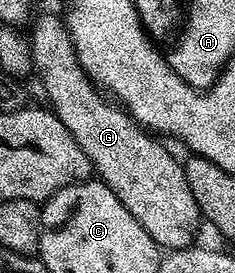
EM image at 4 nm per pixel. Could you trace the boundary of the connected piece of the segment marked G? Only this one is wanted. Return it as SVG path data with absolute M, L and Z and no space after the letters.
M41 16L32 21L33 32L29 36L29 45L33 51L33 70L36 79L41 79L41 88L45 91L48 107L71 130L71 138L79 142L83 154L87 154L89 167L95 173L96 179L105 184L127 206L127 214L151 234L151 238L162 250L174 248L187 248L194 243L197 231L203 225L203 217L199 206L195 202L195 194L191 194L191 186L187 186L187 174L184 163L176 160L158 139L154 133L144 129L120 103L114 102L92 78L83 70L83 66L77 61L75 44L71 42L69 25L64 19L57 16Z

